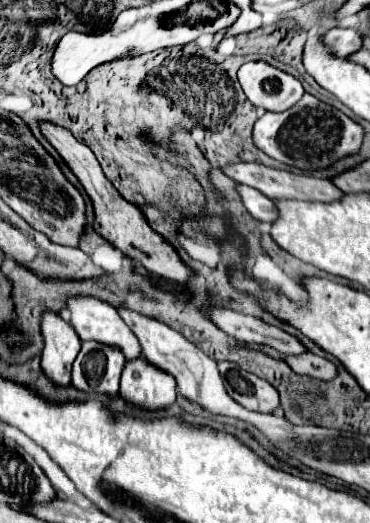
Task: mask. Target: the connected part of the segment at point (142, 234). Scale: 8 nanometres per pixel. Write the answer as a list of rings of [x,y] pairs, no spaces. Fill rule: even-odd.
[[[39,121],[39,129],[41,129],[43,137],[57,149],[57,153],[63,157],[63,161],[67,163],[67,167],[71,169],[71,173],[79,179],[79,183],[81,183],[83,189],[87,191],[87,195],[89,195],[89,199],[91,199],[91,203],[93,203],[93,211],[95,211],[93,229],[95,229],[101,237],[105,237],[111,245],[115,245],[117,249],[121,249],[127,257],[133,257],[133,259],[129,259],[131,265],[133,265],[133,271],[139,273],[141,277],[145,277],[157,291],[165,291],[165,293],[173,295],[173,297],[175,297],[177,301],[181,301],[181,303],[191,301],[191,299],[193,299],[193,293],[191,293],[187,287],[179,285],[179,283],[187,283],[187,281],[195,275],[195,271],[193,271],[189,265],[185,265],[183,259],[179,257],[179,253],[175,251],[175,247],[173,247],[161,233],[157,233],[157,231],[149,225],[149,221],[147,221],[147,217],[143,215],[143,211],[141,211],[137,205],[129,203],[129,201],[113,187],[113,183],[105,177],[105,173],[103,173],[99,161],[97,161],[95,155],[93,155],[93,151],[89,151],[89,147],[87,147],[83,141],[75,139],[73,133],[71,133],[69,129],[65,129],[65,127],[61,127],[61,125],[55,125],[55,123],[51,123],[51,121]]]

